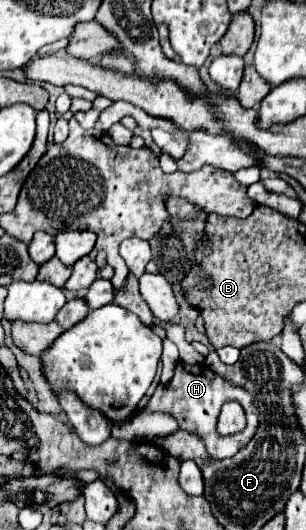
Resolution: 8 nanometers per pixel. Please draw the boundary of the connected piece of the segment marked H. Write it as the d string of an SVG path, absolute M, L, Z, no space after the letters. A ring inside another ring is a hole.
M178 362L176 368L174 368L174 376L170 382L160 382L150 398L150 402L146 404L144 412L170 412L174 414L174 418L178 420L178 426L182 430L188 430L188 432L196 432L210 458L214 460L222 460L222 458L230 458L234 456L252 436L254 436L254 430L258 426L258 414L254 410L254 404L252 404L252 398L250 394L246 394L246 390L242 390L240 386L232 386L228 384L224 378L220 378L216 372L212 372L208 366L204 364L196 364L196 366L190 366L186 362ZM228 400L236 400L242 404L244 412L246 412L246 428L238 434L228 434L228 436L218 436L216 432L216 420L218 420L218 414L220 414L220 408L224 402Z

